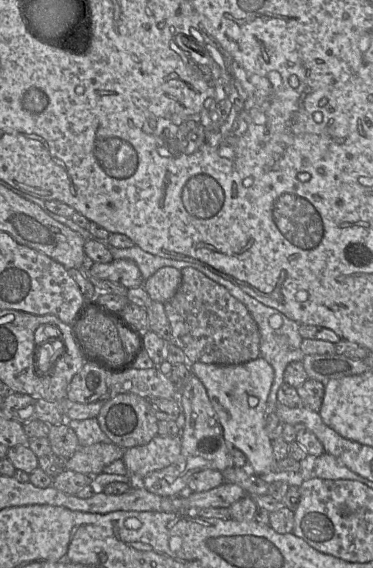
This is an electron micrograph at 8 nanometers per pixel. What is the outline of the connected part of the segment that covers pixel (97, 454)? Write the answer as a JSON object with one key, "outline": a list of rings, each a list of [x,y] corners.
{"outline":[[[113,442],[79,446],[75,453],[67,459],[66,470],[89,476],[99,475],[106,466],[115,460],[122,459],[124,450]]]}

